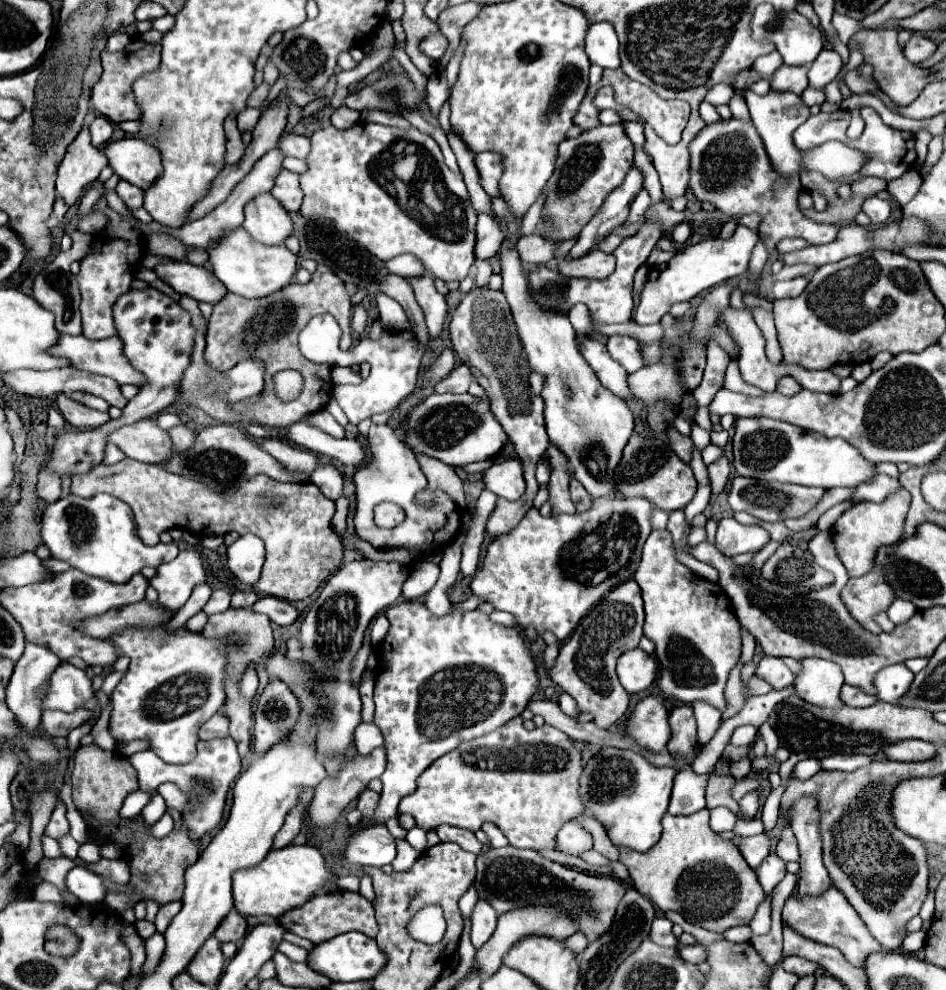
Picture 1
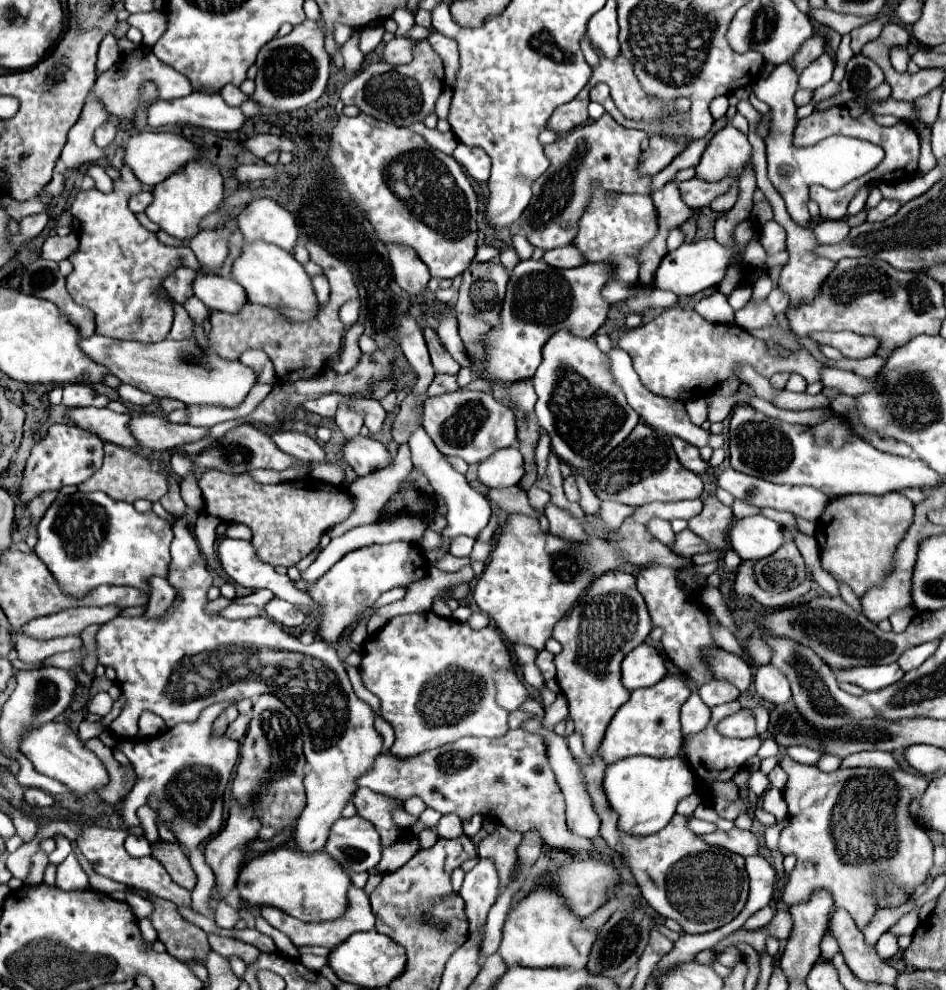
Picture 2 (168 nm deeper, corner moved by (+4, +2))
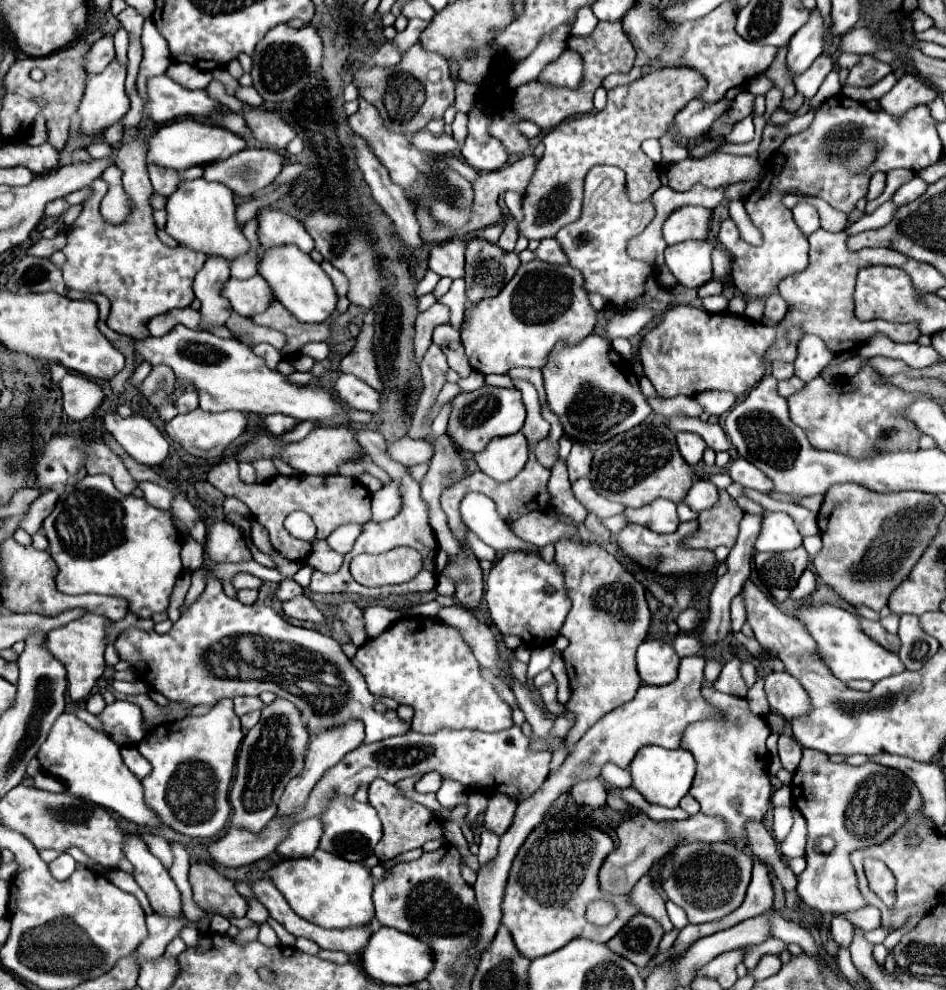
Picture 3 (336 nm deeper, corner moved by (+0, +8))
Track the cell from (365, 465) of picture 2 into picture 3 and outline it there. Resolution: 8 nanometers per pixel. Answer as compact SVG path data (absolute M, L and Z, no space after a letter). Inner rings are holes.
M404 436L402 440L388 442L386 452L390 454L392 460L396 460L404 466L414 466L414 460L416 460L416 464L428 462L434 454L434 448L426 440L414 440L410 436Z

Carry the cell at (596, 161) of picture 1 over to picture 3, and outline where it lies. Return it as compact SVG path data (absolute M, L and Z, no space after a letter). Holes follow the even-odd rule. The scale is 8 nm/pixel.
M662 68L632 82L630 86L610 90L602 112L576 116L546 132L546 150L526 188L522 202L524 220L518 230L528 240L542 240L554 238L560 228L576 222L580 218L584 176L596 164L612 164L622 168L626 172L628 194L634 196L634 202L650 198L660 188L660 170L642 152L640 144L650 136L664 136L676 112L686 102L696 98L702 88L704 78L692 68Z

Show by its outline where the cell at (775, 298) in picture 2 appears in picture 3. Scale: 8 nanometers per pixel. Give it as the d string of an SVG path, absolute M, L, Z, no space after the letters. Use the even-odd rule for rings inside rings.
M776 292L776 294L772 294L772 296L766 298L766 310L764 310L762 322L776 324L776 322L780 322L786 316L786 310L788 310L786 300Z

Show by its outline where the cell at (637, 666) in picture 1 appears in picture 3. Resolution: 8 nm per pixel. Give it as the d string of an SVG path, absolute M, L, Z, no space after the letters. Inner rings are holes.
M648 638L636 650L636 668L644 684L668 684L678 676L678 662L674 648L656 638Z

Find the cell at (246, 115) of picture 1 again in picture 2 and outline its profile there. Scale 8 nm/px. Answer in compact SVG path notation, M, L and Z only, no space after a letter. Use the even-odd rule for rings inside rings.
M194 92L190 96L184 98L176 98L176 100L158 100L150 106L148 112L148 126L158 128L158 126L166 126L166 124L194 124L194 126L202 126L208 130L224 130L224 132L234 132L240 130L244 124L246 116L242 114L240 108L232 108L228 106L220 94L204 94L204 92Z

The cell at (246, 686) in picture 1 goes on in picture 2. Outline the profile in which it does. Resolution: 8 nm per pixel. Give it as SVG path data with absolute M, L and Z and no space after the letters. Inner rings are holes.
M230 702L212 704L200 714L196 722L176 724L174 728L168 728L166 732L152 738L124 740L116 744L116 748L122 750L126 758L132 762L136 772L136 784L124 802L124 812L122 812L124 824L130 828L140 826L136 813L138 808L148 804L148 796L158 798L160 806L158 806L156 826L166 826L170 832L176 834L176 838L182 844L186 844L192 850L190 864L198 874L198 884L192 890L192 910L206 918L214 918L214 906L210 896L216 880L210 866L204 860L204 854L198 852L198 846L222 830L222 822L224 822L222 796L228 784L228 776L238 762L238 742L226 738L224 734L212 736L214 720L228 706Z

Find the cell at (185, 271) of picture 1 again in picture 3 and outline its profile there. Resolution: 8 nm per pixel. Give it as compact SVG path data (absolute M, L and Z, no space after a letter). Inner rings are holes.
M254 276L248 280L230 278L228 284L224 284L222 292L234 294L234 296L226 296L226 294L222 294L222 296L232 304L234 312L238 312L240 316L246 316L246 318L264 312L268 302L272 300L270 288L268 288L266 280L260 276Z

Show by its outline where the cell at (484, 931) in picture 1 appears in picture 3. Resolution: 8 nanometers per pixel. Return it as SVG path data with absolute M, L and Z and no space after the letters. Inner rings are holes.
M480 826L480 852L478 852L480 868L488 866L496 858L498 842L500 842L500 838L494 832L488 832L484 826Z

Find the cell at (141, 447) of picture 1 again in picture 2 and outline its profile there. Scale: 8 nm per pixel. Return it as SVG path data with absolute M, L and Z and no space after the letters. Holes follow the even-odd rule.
M144 414L132 418L130 422L132 434L136 434L138 442L150 450L168 450L178 448L188 442L198 442L208 434L204 426L190 426L190 424L172 424L168 418Z

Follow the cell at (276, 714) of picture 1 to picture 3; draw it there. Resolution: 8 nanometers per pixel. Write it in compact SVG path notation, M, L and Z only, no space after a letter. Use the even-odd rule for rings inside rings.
M276 698L272 704L262 708L260 722L246 732L238 752L238 774L230 792L234 826L242 826L250 832L260 832L276 816L278 802L288 780L296 778L304 768L308 742L310 736L298 708L292 702Z

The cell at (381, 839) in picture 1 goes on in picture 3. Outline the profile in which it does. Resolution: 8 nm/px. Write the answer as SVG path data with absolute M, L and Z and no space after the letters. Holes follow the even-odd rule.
M336 796L330 806L320 814L324 822L324 836L320 840L320 848L326 852L332 852L340 858L346 858L350 862L364 862L368 856L374 854L374 846L382 838L382 822L376 814L376 810L370 804L360 804L354 798Z

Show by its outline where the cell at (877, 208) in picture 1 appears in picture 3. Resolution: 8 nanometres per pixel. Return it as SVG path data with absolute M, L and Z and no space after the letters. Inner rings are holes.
M914 176L910 182L906 182L904 186L900 186L900 188L894 192L892 202L894 202L896 206L904 206L904 204L916 200L926 188L928 188L928 184L926 184L924 180L920 180L918 176Z

